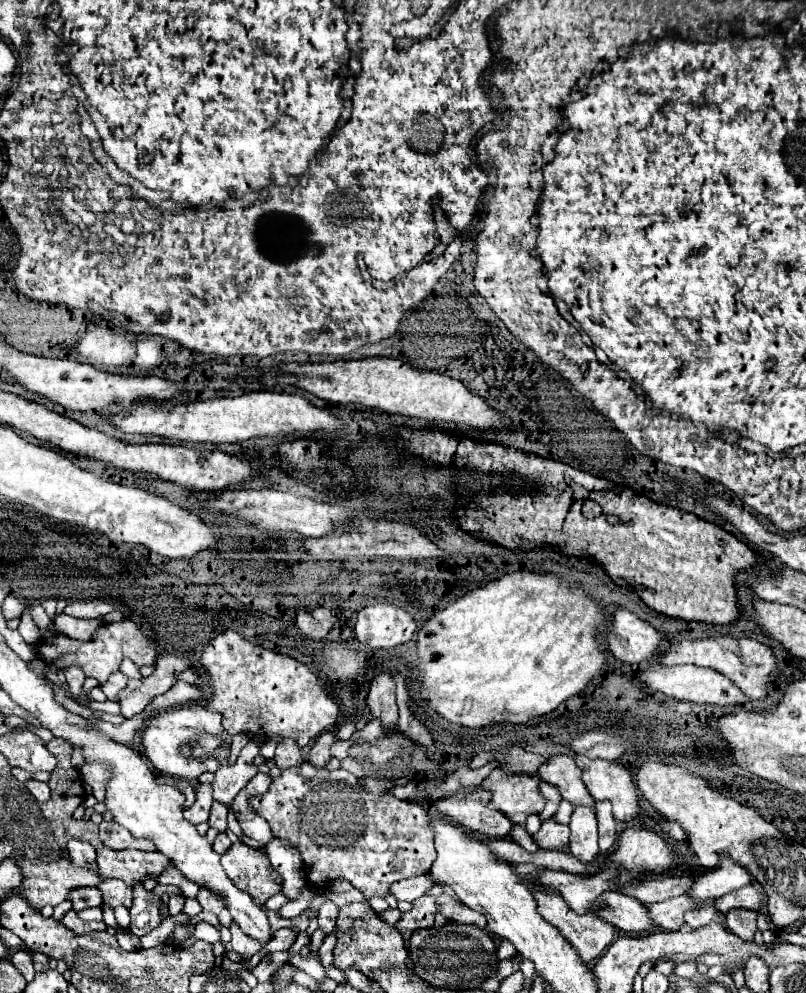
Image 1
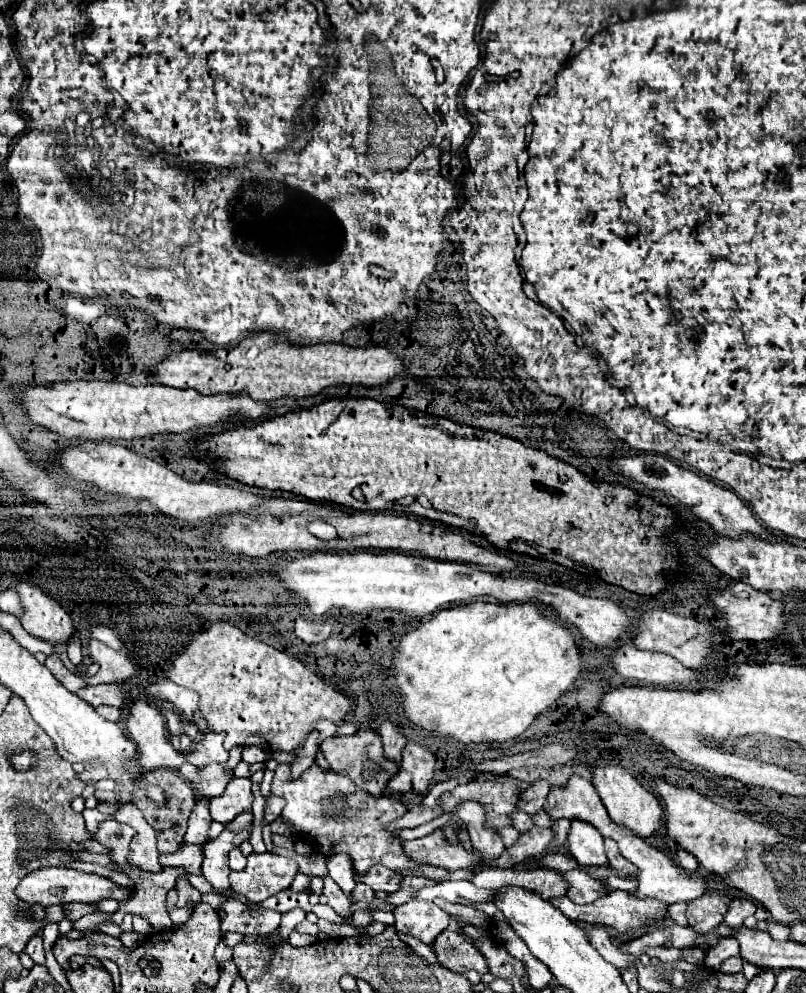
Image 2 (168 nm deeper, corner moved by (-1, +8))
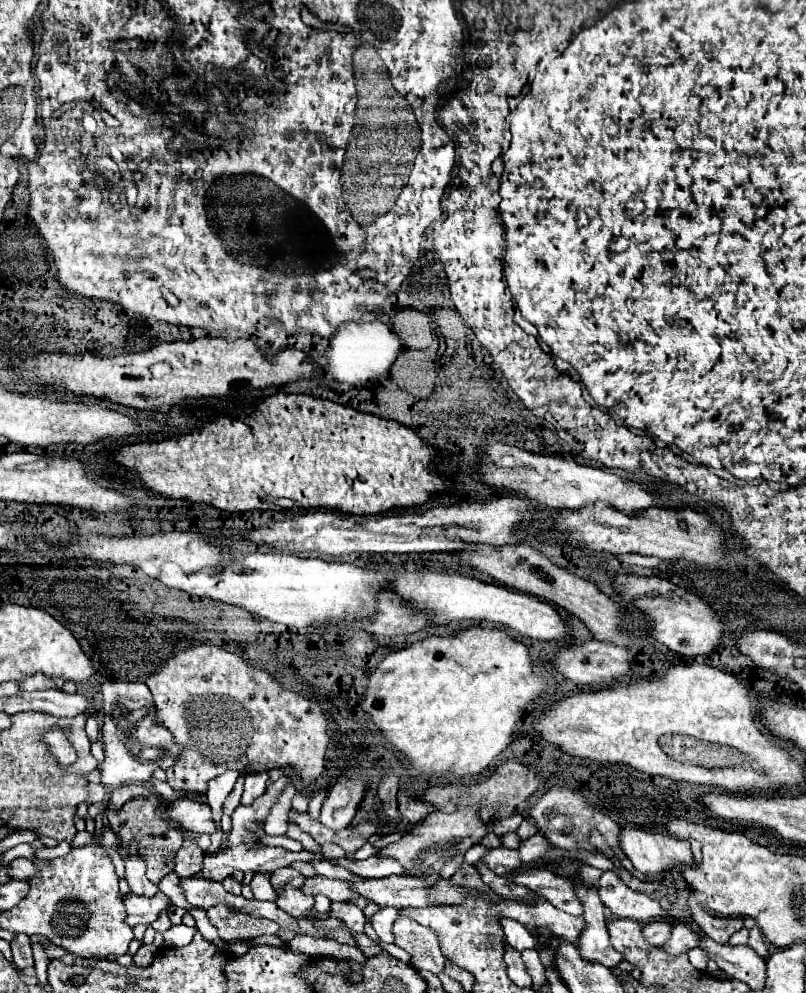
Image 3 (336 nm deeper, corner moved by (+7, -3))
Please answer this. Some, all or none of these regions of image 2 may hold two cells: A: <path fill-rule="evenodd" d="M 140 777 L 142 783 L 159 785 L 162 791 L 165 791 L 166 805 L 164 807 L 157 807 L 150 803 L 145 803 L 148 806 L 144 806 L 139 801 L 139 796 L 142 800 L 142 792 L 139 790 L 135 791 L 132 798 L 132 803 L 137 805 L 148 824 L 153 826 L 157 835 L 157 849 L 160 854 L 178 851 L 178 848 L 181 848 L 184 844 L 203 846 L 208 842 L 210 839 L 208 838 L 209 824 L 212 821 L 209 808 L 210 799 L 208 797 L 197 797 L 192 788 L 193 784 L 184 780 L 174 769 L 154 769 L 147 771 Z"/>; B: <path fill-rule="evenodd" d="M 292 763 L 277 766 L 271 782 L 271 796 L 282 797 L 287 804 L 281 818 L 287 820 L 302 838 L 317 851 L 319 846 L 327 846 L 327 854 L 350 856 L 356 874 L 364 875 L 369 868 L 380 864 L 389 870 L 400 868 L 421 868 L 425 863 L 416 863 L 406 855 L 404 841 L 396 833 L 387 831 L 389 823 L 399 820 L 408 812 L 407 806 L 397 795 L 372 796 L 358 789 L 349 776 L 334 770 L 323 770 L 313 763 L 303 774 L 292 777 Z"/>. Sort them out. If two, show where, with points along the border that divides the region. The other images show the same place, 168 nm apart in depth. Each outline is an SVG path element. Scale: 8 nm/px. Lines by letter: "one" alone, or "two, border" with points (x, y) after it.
A: two, border (197, 797), (187, 819), (183, 836), (184, 843)
B: one

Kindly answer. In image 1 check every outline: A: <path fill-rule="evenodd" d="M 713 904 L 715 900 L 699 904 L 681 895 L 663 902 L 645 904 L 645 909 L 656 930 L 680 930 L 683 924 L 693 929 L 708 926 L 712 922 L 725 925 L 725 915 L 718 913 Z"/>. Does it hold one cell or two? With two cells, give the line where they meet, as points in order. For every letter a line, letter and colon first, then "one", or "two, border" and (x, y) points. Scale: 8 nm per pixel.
A: two, border (712, 905), (700, 904), (690, 908), (683, 915), (685, 923)

